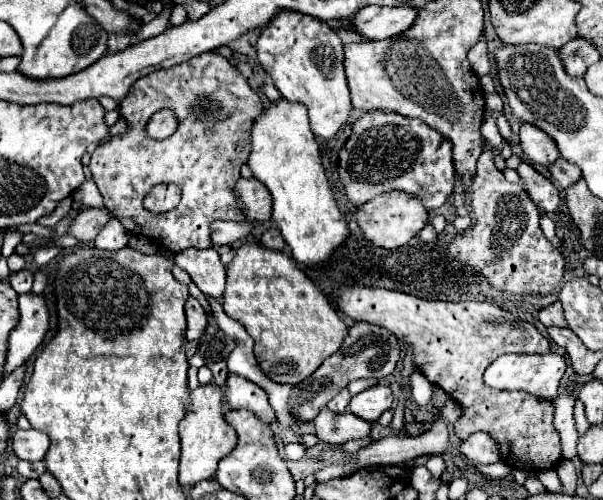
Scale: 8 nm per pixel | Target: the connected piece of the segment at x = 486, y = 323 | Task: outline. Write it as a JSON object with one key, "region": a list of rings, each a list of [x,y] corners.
{"region":[[[358,283],[340,285],[334,291],[338,311],[354,321],[376,323],[392,331],[408,347],[414,349],[414,367],[442,381],[444,391],[460,401],[462,413],[472,413],[476,431],[492,435],[500,445],[500,455],[510,467],[542,471],[556,467],[562,459],[560,437],[552,425],[554,407],[522,391],[496,391],[484,385],[484,371],[500,355],[506,353],[548,353],[550,341],[532,325],[514,315],[502,315],[502,309],[492,303],[472,301],[428,301],[408,293],[390,289],[372,289]]]}

